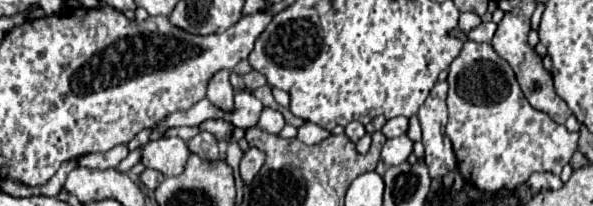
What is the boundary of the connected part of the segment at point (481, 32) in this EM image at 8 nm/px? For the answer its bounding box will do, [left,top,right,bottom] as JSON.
[467,22,495,42]

